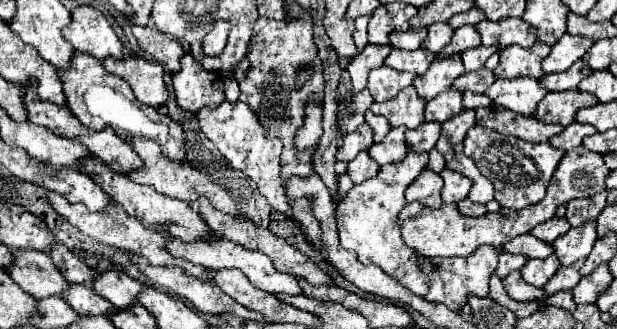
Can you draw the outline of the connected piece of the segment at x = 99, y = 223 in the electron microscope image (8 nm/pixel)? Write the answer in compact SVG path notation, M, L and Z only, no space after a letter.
M48 191L48 201L50 201L50 205L52 205L62 217L66 217L74 227L78 227L82 233L86 233L86 235L90 235L90 237L94 237L94 239L98 239L98 241L102 241L102 243L106 243L106 245L118 247L118 249L122 249L122 251L134 251L136 255L146 257L152 265L182 267L186 275L192 275L192 277L196 277L196 279L200 279L200 281L204 281L204 283L214 283L214 281L208 277L208 269L206 269L204 265L192 265L190 261L180 261L180 259L172 257L172 255L166 251L166 247L164 247L164 237L162 237L160 233L156 233L156 231L144 229L142 223L140 223L138 219L126 215L124 209L122 209L118 203L108 205L102 212L92 213L88 211L86 207L82 207L80 203L72 205L72 203L68 203L64 197L60 197L60 195L56 195L56 193L50 193L50 191Z

